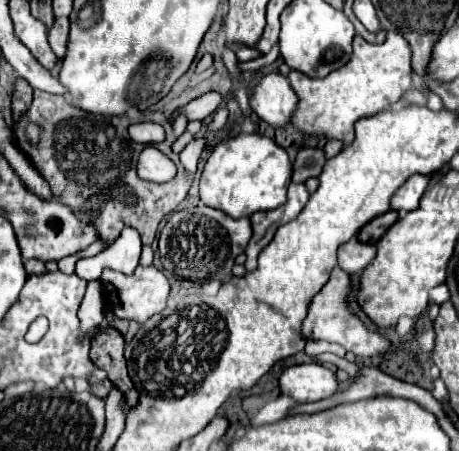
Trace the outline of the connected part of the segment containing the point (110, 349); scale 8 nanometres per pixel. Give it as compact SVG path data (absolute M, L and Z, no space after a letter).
M106 327L104 333L100 333L100 337L94 339L92 351L90 351L90 359L94 361L96 367L104 369L110 377L110 381L124 391L124 401L126 407L132 409L138 405L138 391L132 385L130 377L128 377L128 369L126 369L126 359L124 359L124 337L112 329Z

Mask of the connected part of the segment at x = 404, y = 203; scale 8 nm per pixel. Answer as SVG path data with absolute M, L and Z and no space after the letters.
M414 175L410 177L410 181L406 181L406 185L402 185L394 197L392 197L392 209L398 211L398 213L406 213L406 211L414 211L418 209L418 201L428 185L428 177L420 177L420 175Z

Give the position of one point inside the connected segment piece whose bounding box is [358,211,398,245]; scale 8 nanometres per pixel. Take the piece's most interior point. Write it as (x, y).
(377, 227)

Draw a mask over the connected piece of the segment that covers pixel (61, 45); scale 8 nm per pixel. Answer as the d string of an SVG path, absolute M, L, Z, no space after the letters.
M58 17L52 25L52 29L48 31L48 41L52 51L64 59L66 57L66 49L68 49L68 33L70 33L70 23L68 17Z

